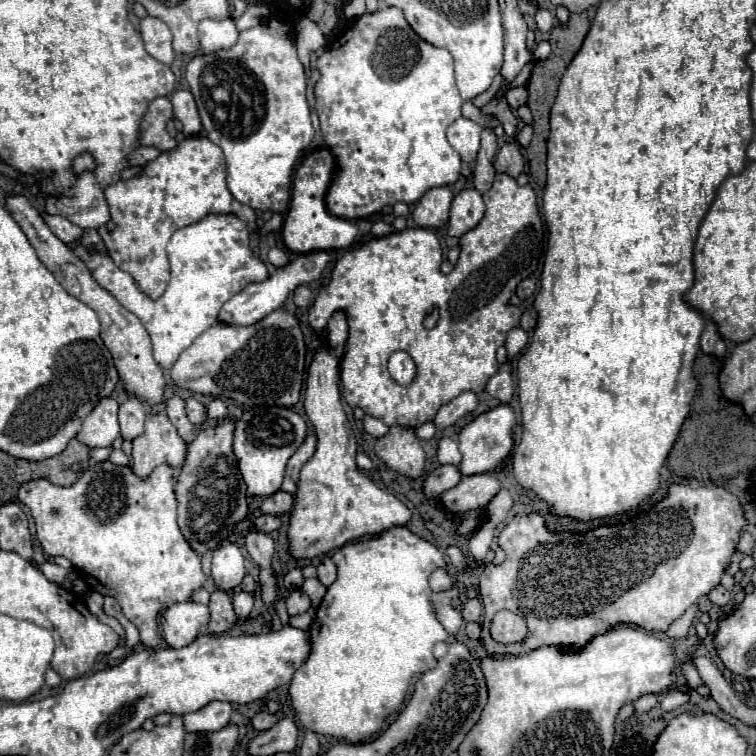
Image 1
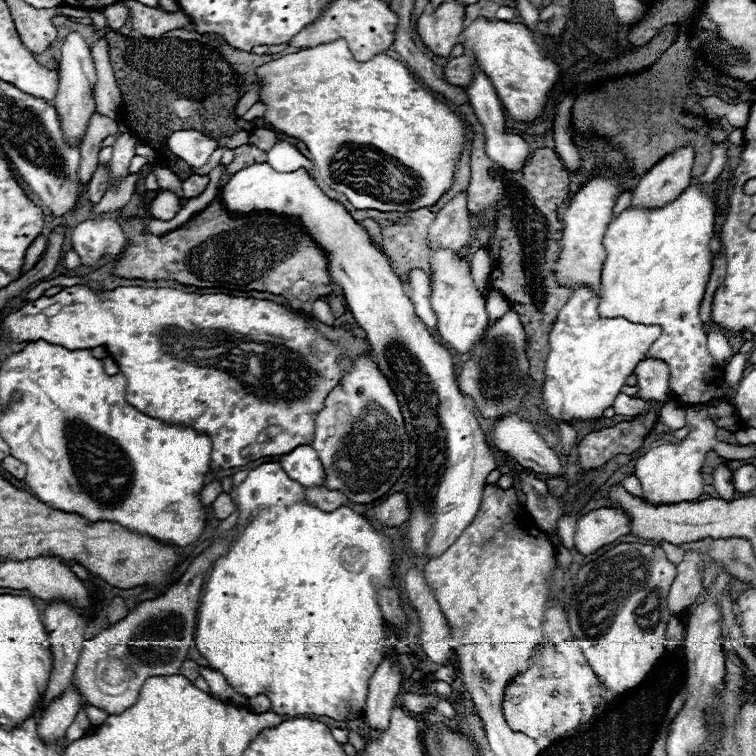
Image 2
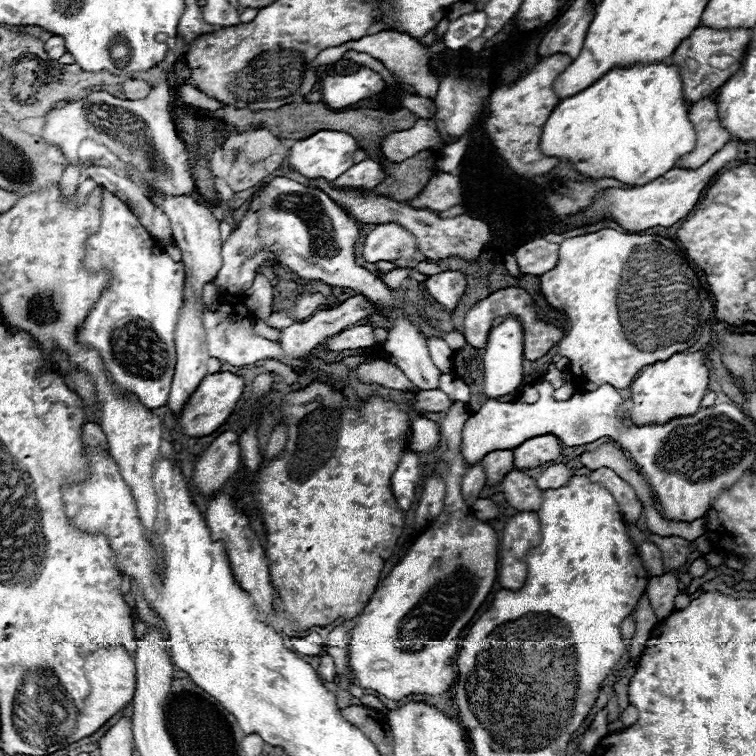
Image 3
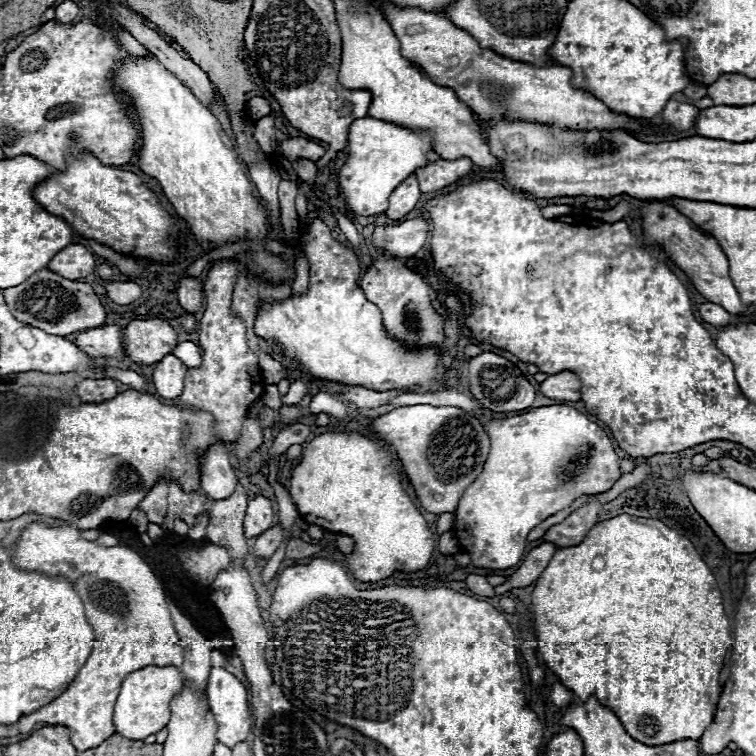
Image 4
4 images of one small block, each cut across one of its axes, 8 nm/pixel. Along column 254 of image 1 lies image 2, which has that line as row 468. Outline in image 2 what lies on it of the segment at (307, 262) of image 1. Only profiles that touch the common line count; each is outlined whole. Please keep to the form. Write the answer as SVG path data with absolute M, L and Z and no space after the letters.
M302 444L300 448L282 454L280 464L286 470L286 474L302 486L324 486L324 468L316 450L310 444Z

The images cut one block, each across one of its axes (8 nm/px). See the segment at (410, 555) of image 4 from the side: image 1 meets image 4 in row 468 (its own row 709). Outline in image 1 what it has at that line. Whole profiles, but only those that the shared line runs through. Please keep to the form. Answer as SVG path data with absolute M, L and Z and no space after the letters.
M394 526L390 530L384 530L380 536L374 536L370 540L360 540L360 542L348 542L344 544L342 548L334 550L334 554L330 556L332 562L336 564L338 568L338 578L328 586L326 590L326 596L324 600L320 602L318 606L318 612L316 612L316 618L314 618L314 624L310 628L310 656L308 660L294 672L292 676L292 682L290 682L290 700L292 700L292 708L296 710L296 716L300 720L300 724L316 734L322 734L322 736L332 736L332 738L338 738L338 740L344 740L344 742L352 742L352 744L358 744L358 742L364 742L364 740L370 740L374 736L380 734L384 722L388 720L388 716L396 714L402 704L404 704L404 698L408 694L408 686L410 686L410 680L414 674L422 674L430 668L436 666L436 658L432 656L432 648L436 642L446 642L448 640L448 632L444 630L444 626L440 624L438 616L436 616L436 610L430 602L432 598L432 590L430 590L430 584L428 584L428 576L436 570L436 568L444 568L446 570L446 560L444 560L444 554L438 550L438 546L434 546L432 542L424 540L422 536L414 534L412 530L408 530L406 526Z

